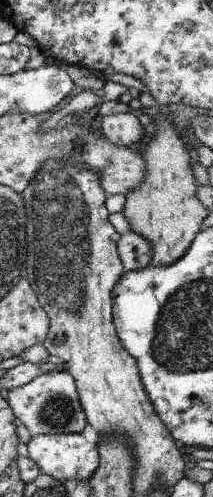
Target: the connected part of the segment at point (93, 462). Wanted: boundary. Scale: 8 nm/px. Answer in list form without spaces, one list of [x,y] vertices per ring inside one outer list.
[[[82,433],[35,435],[26,444],[27,456],[38,466],[40,474],[63,481],[85,481],[97,468],[99,455],[95,442]]]

